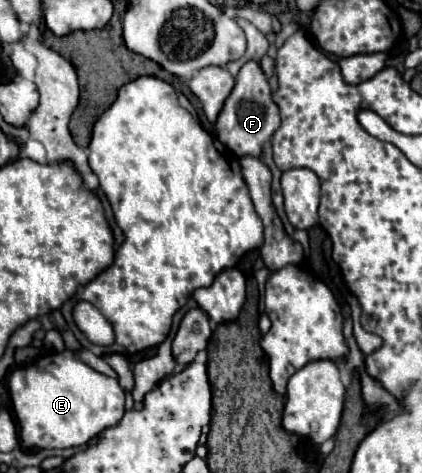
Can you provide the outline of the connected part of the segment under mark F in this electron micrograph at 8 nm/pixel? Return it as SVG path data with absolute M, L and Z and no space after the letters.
M247 62L237 80L231 96L225 100L225 106L217 118L217 140L227 146L235 156L259 156L263 144L273 136L279 126L279 110L271 100L269 82L257 62Z

